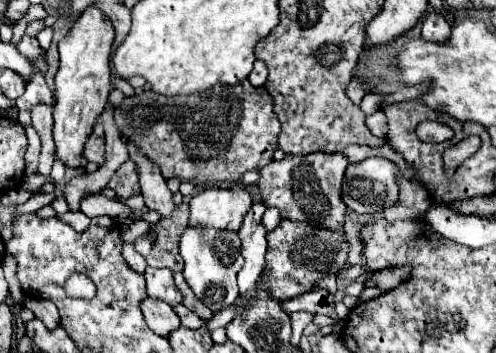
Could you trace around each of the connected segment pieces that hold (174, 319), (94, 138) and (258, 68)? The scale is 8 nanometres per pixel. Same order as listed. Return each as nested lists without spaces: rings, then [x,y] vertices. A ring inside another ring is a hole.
[[[146,297],[140,307],[142,307],[142,313],[144,313],[146,325],[156,335],[168,337],[174,329],[180,327],[180,319],[178,319],[178,315],[174,313],[174,309],[168,303],[162,303],[160,299]]]
[[[98,123],[98,125],[94,127],[94,133],[92,133],[90,139],[86,141],[84,157],[86,157],[88,161],[98,163],[98,165],[104,163],[104,131],[102,131],[102,123]]]
[[[260,59],[254,63],[254,69],[252,69],[252,73],[250,73],[248,79],[250,79],[250,83],[256,85],[256,87],[260,87],[260,85],[266,83],[266,65],[264,65]]]

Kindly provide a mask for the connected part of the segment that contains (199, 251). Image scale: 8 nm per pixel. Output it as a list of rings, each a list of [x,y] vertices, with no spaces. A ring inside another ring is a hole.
[[[186,227],[180,237],[180,255],[184,259],[184,277],[194,295],[214,313],[228,309],[238,299],[238,283],[236,275],[244,265],[240,255],[242,243],[238,233],[214,227]]]

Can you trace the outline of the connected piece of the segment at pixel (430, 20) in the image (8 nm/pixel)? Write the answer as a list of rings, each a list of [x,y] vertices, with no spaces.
[[[430,13],[422,23],[422,37],[432,43],[446,43],[450,39],[450,25],[440,13]]]

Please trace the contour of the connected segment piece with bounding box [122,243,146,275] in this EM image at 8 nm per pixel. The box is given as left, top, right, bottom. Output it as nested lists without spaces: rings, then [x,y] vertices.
[[[126,243],[124,249],[122,249],[122,255],[124,255],[126,265],[132,267],[132,271],[136,271],[136,273],[140,273],[140,275],[144,273],[146,261],[144,261],[144,257],[134,249],[134,243]]]

